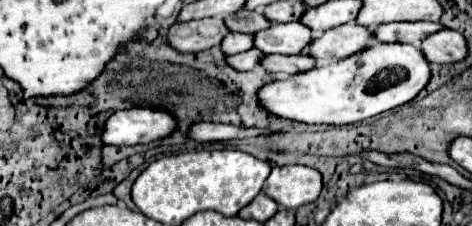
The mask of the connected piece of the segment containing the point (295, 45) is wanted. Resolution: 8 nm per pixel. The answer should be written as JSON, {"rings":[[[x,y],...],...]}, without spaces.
{"rings":[[[301,22],[273,24],[271,28],[267,28],[267,32],[255,34],[255,48],[265,54],[301,54],[307,52],[311,42],[311,28]]]}

